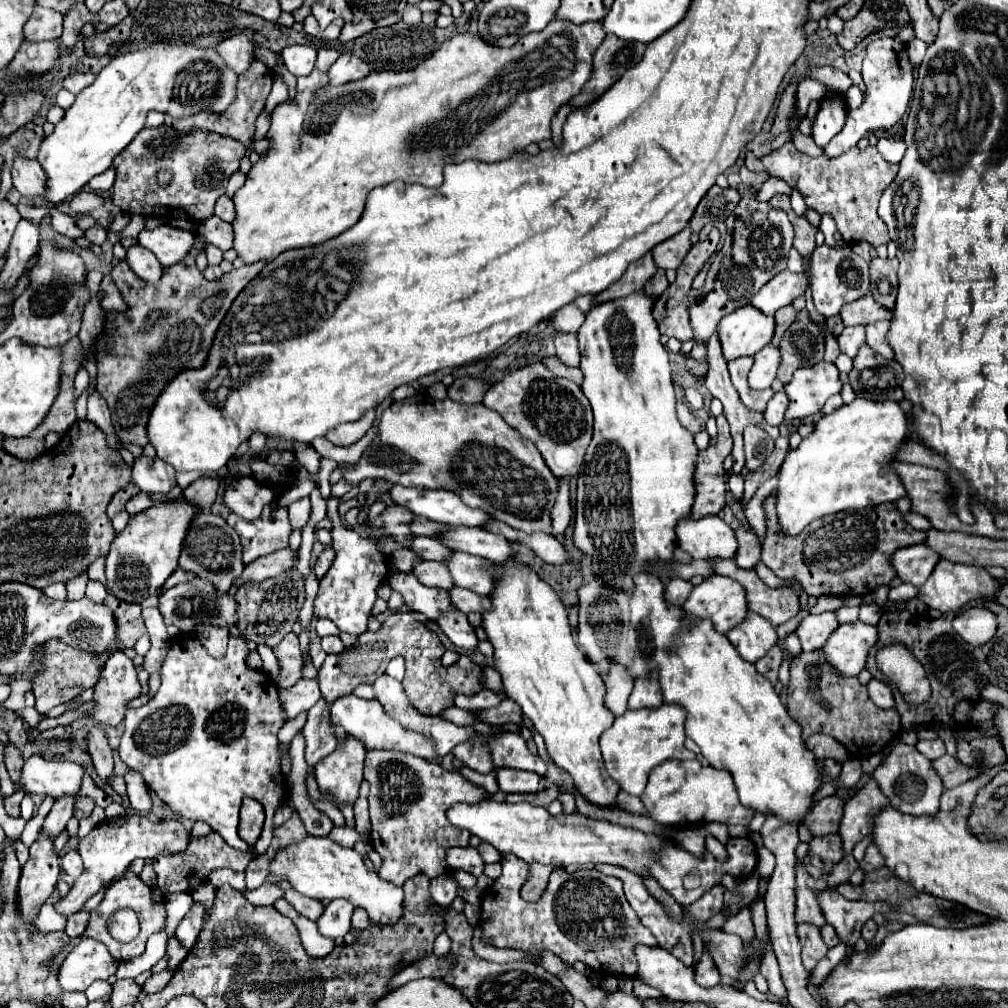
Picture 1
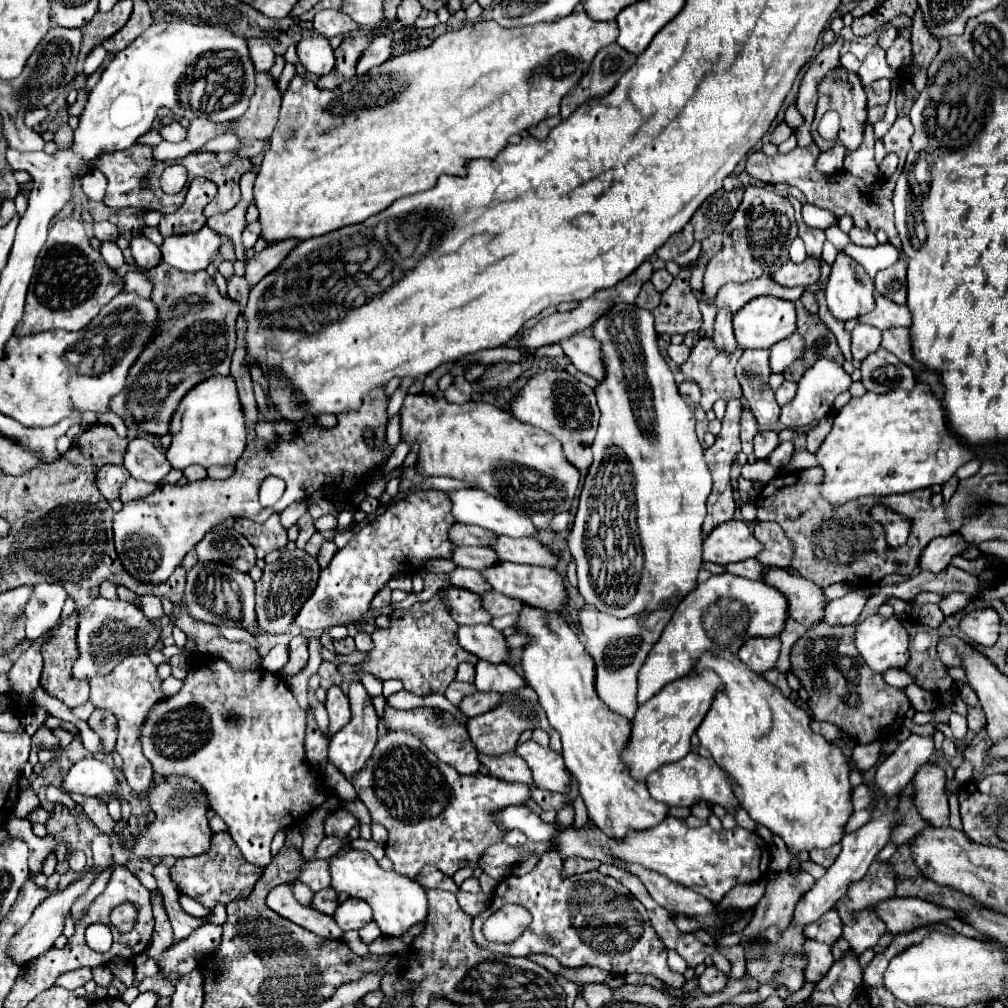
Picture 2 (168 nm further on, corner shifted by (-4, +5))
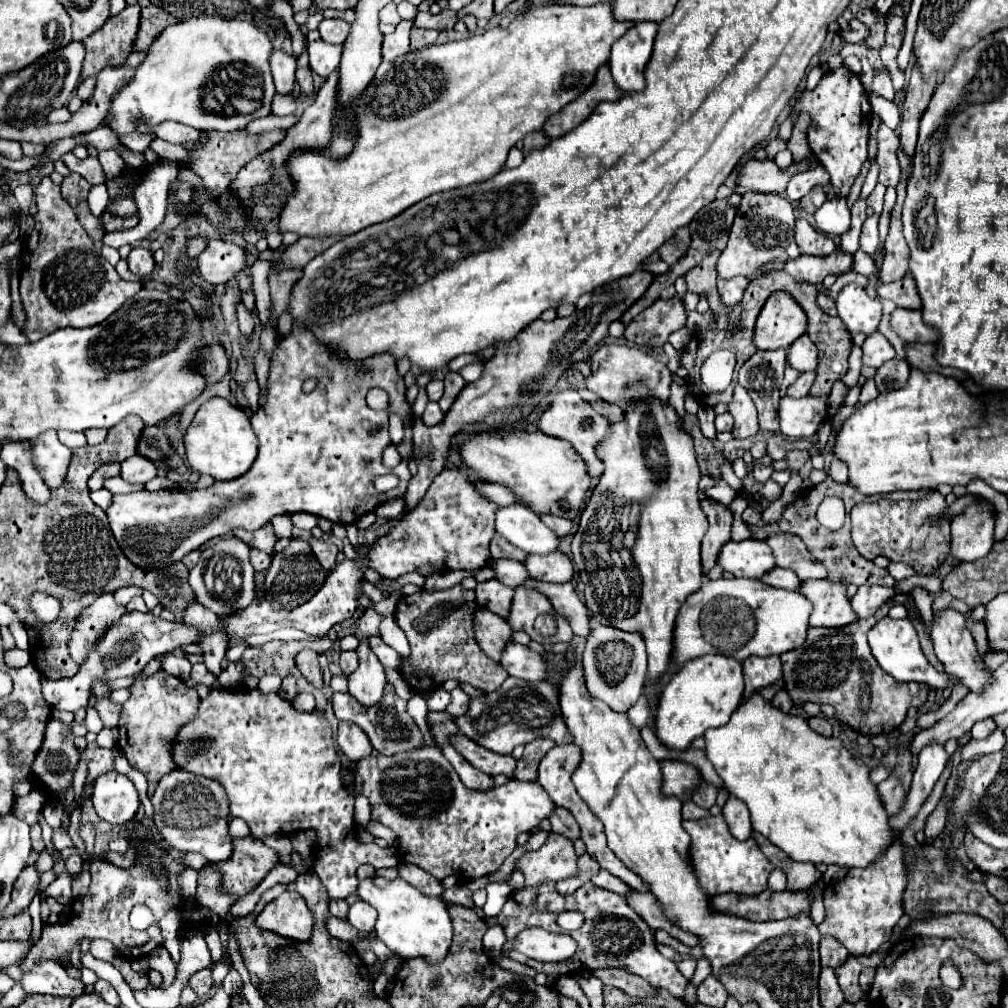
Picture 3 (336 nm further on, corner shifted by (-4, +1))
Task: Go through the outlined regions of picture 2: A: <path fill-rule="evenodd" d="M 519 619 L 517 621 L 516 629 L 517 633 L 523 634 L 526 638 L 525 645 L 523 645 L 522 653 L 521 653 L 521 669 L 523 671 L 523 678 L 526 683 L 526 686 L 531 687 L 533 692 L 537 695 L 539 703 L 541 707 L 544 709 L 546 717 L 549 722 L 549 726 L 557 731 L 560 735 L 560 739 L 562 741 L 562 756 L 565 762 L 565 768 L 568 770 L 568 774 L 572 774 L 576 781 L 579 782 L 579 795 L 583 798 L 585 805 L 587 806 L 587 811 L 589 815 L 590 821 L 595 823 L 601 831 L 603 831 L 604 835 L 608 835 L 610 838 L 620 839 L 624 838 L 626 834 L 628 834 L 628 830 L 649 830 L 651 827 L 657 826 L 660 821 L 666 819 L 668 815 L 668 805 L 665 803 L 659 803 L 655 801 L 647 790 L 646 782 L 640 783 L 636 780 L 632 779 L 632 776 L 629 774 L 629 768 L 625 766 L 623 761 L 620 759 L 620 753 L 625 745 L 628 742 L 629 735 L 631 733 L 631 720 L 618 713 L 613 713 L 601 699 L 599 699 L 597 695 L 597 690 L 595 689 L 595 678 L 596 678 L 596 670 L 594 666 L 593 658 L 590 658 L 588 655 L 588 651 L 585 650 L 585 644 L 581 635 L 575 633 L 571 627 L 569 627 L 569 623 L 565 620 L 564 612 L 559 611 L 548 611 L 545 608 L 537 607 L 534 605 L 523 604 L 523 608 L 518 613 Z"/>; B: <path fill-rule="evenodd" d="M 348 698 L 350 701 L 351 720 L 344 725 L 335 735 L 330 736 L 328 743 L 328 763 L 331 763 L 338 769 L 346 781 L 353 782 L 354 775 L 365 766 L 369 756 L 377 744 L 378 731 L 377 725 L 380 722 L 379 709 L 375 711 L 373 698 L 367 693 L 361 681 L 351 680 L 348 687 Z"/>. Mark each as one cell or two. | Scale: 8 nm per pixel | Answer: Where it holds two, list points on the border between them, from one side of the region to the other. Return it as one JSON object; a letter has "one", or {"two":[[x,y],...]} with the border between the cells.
{"A":"one","B":"one"}

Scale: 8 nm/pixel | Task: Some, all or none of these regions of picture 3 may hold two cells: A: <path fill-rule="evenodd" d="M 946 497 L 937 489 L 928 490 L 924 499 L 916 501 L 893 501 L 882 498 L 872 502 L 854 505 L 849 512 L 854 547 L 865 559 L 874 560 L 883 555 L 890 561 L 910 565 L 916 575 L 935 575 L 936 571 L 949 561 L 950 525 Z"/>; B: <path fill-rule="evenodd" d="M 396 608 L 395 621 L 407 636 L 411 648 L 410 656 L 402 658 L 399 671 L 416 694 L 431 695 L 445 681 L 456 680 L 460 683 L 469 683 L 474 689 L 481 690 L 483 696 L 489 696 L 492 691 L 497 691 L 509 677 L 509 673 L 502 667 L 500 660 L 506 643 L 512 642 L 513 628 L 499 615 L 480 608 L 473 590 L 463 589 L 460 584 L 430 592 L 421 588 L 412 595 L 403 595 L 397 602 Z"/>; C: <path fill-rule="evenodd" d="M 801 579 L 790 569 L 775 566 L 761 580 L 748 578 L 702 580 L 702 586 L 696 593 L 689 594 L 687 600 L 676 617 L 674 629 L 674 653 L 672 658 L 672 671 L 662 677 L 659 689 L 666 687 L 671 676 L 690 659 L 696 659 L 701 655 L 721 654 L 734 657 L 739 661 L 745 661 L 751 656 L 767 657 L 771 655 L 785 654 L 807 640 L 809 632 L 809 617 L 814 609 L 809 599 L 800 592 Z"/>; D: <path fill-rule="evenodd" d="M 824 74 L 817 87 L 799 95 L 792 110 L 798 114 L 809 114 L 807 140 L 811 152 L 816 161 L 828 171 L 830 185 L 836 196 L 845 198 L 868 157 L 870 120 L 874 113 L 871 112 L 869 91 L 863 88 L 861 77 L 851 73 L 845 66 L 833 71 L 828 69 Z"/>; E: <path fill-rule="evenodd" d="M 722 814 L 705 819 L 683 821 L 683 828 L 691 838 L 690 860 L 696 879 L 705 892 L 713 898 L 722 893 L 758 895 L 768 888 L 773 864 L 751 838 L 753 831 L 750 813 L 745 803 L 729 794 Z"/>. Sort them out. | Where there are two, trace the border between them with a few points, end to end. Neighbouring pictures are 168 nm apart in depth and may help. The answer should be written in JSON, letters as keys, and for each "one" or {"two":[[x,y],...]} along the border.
{"A":"one","B":{"two":[[479,607],[473,616],[475,640],[477,645],[487,655],[499,663]]},"C":{"two":[[759,580],[763,580],[772,586],[799,591]]},"D":"one","E":{"two":[[722,813],[728,830],[735,838],[738,840],[750,838]]}}

